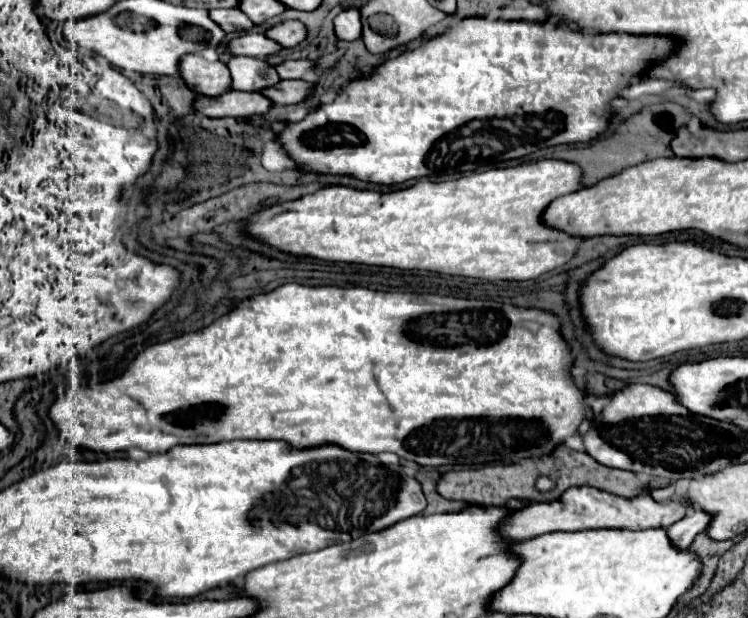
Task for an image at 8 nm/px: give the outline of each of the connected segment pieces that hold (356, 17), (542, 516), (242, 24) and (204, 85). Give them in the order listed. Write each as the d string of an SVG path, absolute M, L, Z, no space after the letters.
M357 8L343 10L335 18L335 34L339 40L359 40L361 38L361 12Z
M575 486L561 494L555 502L541 502L541 504L529 504L513 514L513 518L507 518L507 526L503 526L503 534L511 534L513 540L529 540L547 532L557 530L591 530L591 528L669 528L683 516L687 516L693 510L693 504L687 498L673 498L667 504L655 502L651 494L639 494L633 498L623 498L605 490L587 488L587 486Z
M231 8L231 10L209 10L209 14L227 32L239 32L239 30L251 30L253 28L253 22L239 8Z
M189 54L179 64L181 76L193 92L203 96L219 96L231 90L231 72L223 62L209 62L199 54Z

